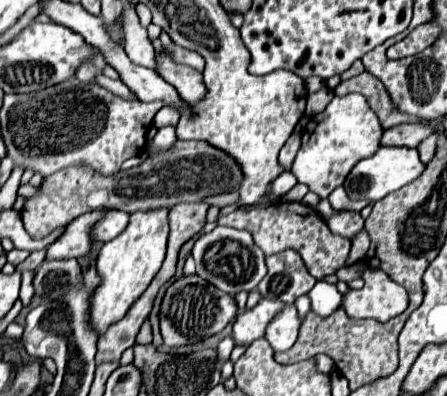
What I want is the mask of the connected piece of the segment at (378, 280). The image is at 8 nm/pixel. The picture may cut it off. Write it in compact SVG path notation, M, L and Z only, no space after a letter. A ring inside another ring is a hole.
M366 267L362 277L364 287L358 291L348 291L342 299L342 307L352 319L374 317L378 321L388 321L406 309L406 289L392 281L382 269Z

